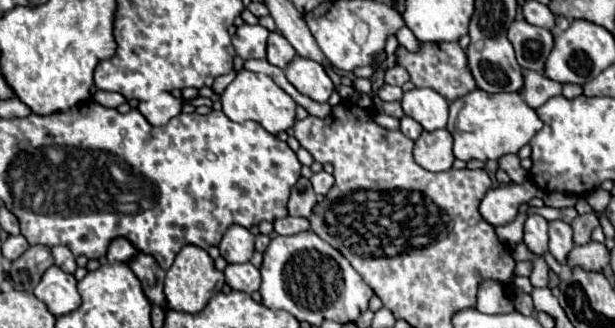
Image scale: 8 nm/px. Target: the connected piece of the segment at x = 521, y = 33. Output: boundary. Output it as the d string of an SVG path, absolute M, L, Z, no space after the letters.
M515 20L509 28L509 40L521 68L543 72L545 60L553 50L553 34L549 30L533 26L527 20Z

